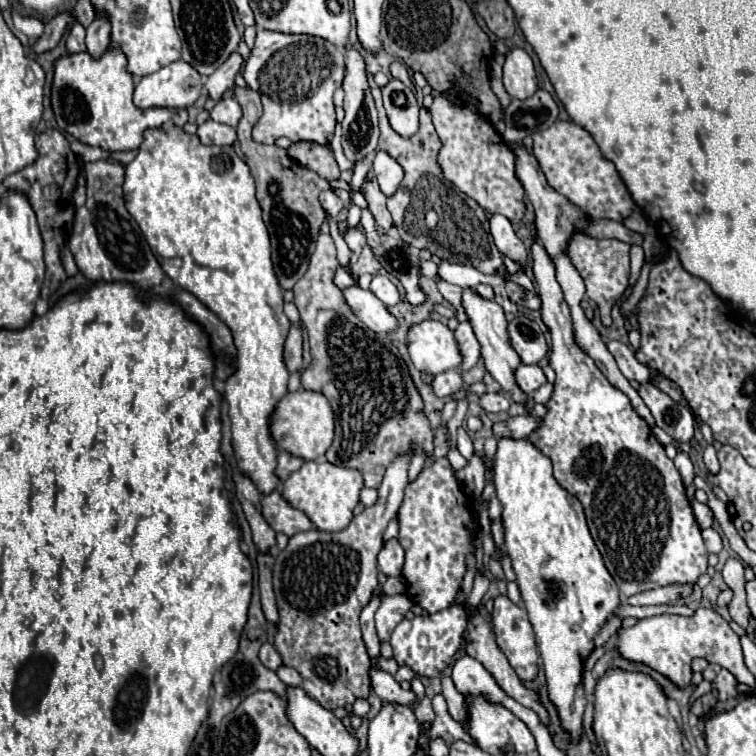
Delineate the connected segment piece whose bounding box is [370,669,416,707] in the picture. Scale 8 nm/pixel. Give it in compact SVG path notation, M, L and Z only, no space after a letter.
M372 669L370 671L370 679L372 679L372 689L374 693L386 703L386 701L396 701L408 707L414 707L414 691L410 689L402 689L392 675L388 675L382 669Z

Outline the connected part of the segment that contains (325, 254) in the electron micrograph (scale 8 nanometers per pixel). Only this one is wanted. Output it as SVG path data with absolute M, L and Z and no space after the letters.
M320 233L308 271L294 285L294 303L310 335L310 351L316 359L316 365L302 373L302 385L324 393L334 409L336 437L326 451L326 459L334 465L362 471L364 485L378 489L396 451L404 451L414 441L418 449L432 455L434 435L422 413L424 403L398 349L386 335L376 335L354 315L342 291L334 285L336 269L334 241L330 235Z

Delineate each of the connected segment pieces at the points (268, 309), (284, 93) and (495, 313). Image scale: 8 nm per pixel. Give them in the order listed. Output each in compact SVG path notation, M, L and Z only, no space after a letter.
M170 125L168 131L164 127L158 129L146 129L144 131L144 141L138 149L138 155L134 157L132 163L126 165L126 173L124 173L124 199L126 199L126 207L130 211L130 215L136 219L136 223L140 225L140 229L144 231L144 237L148 241L148 245L152 247L152 253L156 255L156 259L160 259L160 265L164 267L164 273L178 283L180 287L184 287L186 291L190 291L192 295L196 295L210 311L214 311L230 329L234 335L234 343L238 345L238 369L236 373L226 381L226 401L228 401L228 415L232 421L232 445L234 445L234 455L236 455L236 463L238 469L248 475L248 479L252 479L252 483L256 485L256 489L262 495L270 495L272 491L276 491L280 487L280 479L276 477L276 457L278 457L278 445L270 433L270 417L278 405L278 401L286 395L286 383L288 383L288 369L284 363L284 341L286 341L286 333L290 327L288 317L282 311L282 287L278 283L278 277L274 273L272 267L272 259L270 259L270 237L266 231L266 225L262 221L262 207L256 199L256 183L254 177L250 173L250 167L236 155L236 151L232 147L204 147L198 139L198 135L188 135L182 127L178 125Z
M258 27L256 43L246 59L244 71L242 71L246 83L252 91L258 91L262 95L264 113L260 121L256 123L252 137L258 143L274 143L280 137L288 137L294 143L296 141L312 141L312 143L330 143L334 137L336 127L336 109L332 103L334 91L342 85L344 77L344 51L332 45L330 41L314 35L286 35L278 31L268 31Z
M464 289L464 295L462 295L462 305L466 309L466 315L468 319L472 319L472 327L476 331L476 337L480 339L480 345L482 345L482 359L486 363L486 371L500 383L500 387L504 389L504 393L518 405L526 405L530 401L530 395L524 393L518 383L516 383L516 369L518 365L522 363L520 361L520 355L516 353L516 349L512 347L510 343L510 335L508 335L508 321L504 317L504 311L502 307L496 303L496 301L488 301L488 299L482 299L480 295L476 295L472 289Z

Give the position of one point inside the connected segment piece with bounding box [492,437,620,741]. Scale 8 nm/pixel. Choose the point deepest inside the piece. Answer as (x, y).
(568, 593)

